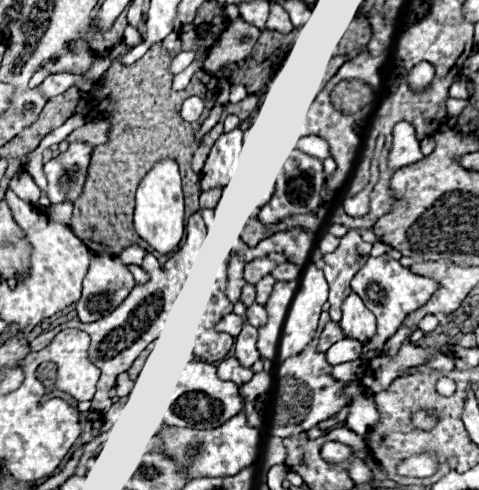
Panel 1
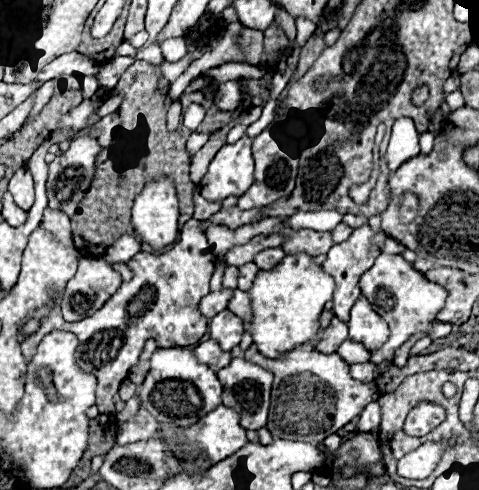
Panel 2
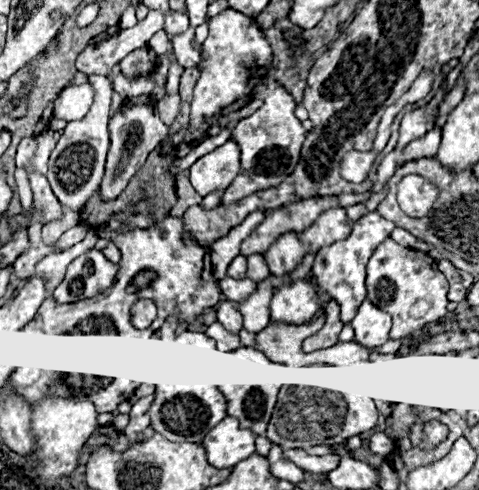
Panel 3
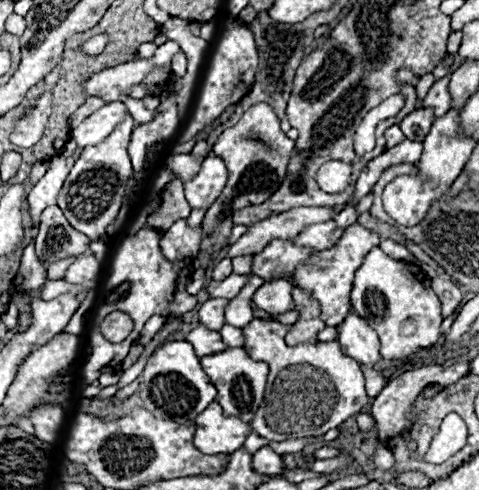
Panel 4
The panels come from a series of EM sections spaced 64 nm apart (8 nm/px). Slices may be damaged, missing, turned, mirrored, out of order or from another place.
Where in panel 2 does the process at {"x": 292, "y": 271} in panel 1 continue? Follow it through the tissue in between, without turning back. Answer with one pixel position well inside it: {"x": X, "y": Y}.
{"x": 267, "y": 259}

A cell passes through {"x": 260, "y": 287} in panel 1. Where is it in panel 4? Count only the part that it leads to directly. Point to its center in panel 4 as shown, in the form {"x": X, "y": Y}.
{"x": 242, "y": 266}

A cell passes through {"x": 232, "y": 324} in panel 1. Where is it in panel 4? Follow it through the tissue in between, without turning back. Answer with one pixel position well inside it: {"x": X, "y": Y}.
{"x": 232, "y": 287}

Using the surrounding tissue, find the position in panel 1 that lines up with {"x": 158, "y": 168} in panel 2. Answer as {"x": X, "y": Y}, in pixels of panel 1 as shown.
{"x": 161, "y": 161}

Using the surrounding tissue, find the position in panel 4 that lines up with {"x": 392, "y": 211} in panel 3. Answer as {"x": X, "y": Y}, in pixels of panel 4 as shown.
{"x": 379, "y": 220}

